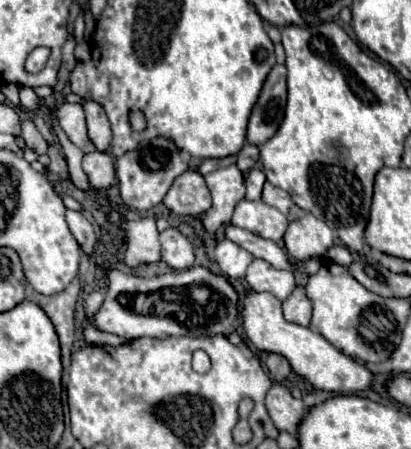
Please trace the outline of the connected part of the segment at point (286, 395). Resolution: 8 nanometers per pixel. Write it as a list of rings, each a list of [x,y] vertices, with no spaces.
[[[274,383],[266,393],[266,409],[278,431],[296,433],[300,419],[306,415],[302,399],[294,399],[290,389],[282,383]]]

